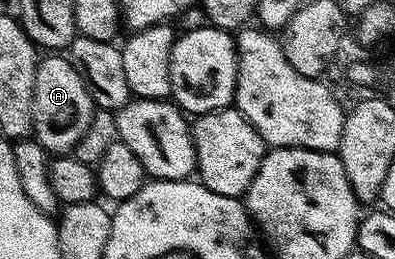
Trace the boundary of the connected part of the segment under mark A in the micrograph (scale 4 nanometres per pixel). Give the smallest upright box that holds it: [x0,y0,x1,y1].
[32,55,94,155]

